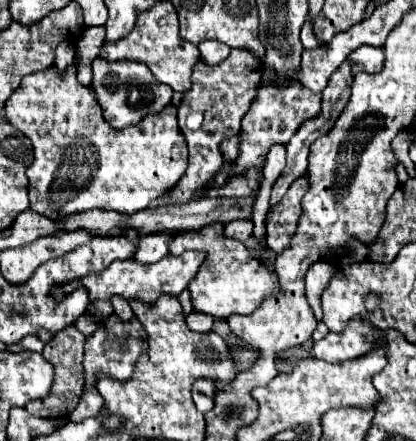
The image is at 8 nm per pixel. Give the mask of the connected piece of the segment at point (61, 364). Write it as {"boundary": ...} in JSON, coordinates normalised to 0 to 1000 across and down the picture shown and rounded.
{"boundary":[[[173,735],[159,739],[154,748],[144,748],[144,757],[135,757],[120,776],[106,780],[106,812],[130,830],[130,875],[115,902],[106,907],[82,907],[63,916],[63,930],[77,943],[96,943],[96,948],[163,948],[163,939],[173,939],[173,930],[188,921],[192,912],[192,893],[202,889],[202,834],[197,834],[197,812],[202,812],[202,776],[207,762]]]}

